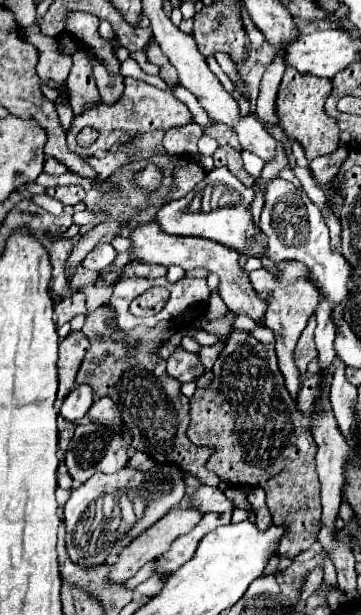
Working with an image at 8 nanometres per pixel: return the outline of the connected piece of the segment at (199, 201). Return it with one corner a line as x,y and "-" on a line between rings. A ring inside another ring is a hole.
215,168
187,196
161,206
157,216
155,216
155,222
167,234
201,236
201,238
219,242
219,244
223,244
223,246
227,246
227,248
231,248
247,258
251,258
251,256
261,258
263,268
267,272
271,272
273,276
279,276
277,262
273,262
265,256
267,238
253,222
253,216
251,216
251,202
253,200
255,200
253,188
243,186
239,182
239,178
225,172
225,168

